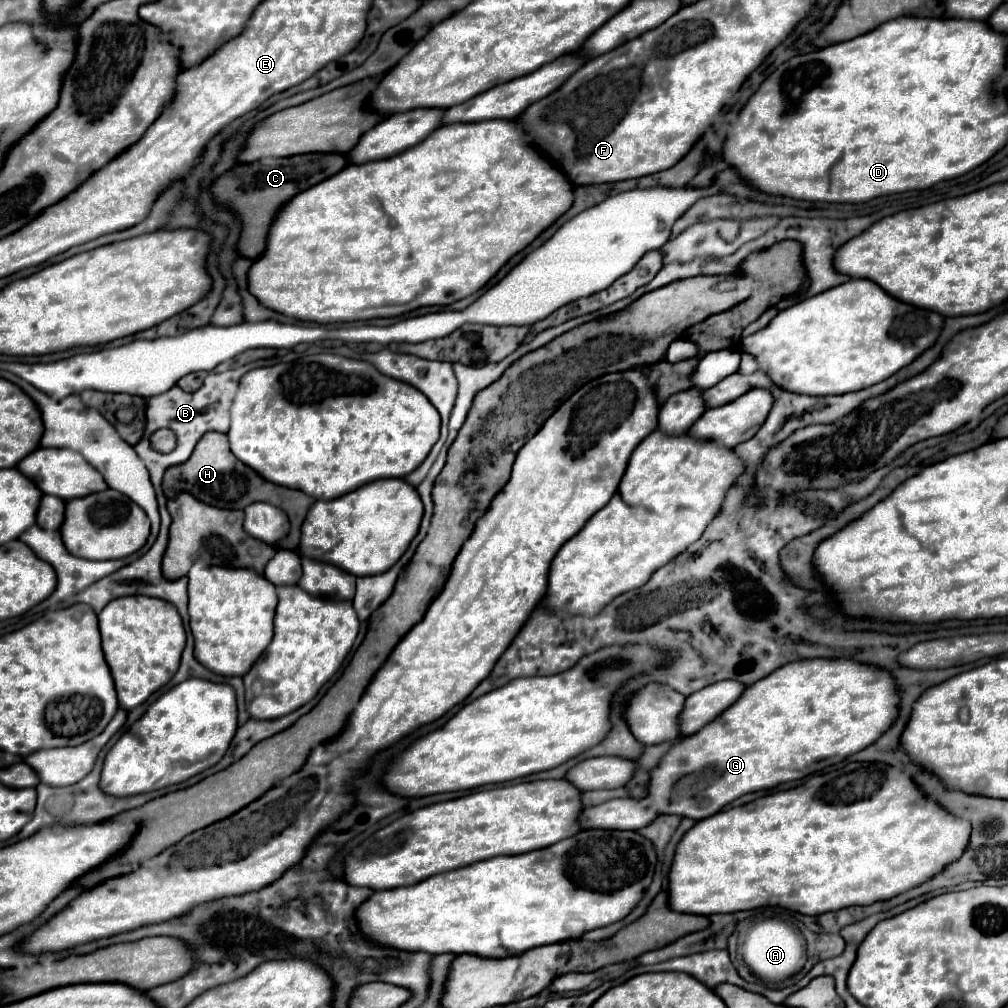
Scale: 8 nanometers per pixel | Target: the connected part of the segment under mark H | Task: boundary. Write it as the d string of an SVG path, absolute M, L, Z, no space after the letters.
M208 432L202 436L200 444L196 444L192 456L188 462L184 462L182 466L172 466L166 470L164 474L164 494L168 498L174 498L176 492L190 492L194 498L198 498L204 504L216 506L216 508L228 508L228 510L244 510L248 504L254 502L268 502L268 504L276 504L276 508L282 508L292 524L292 532L288 536L288 540L284 540L284 548L288 550L296 550L298 542L300 542L300 526L304 522L304 516L308 514L308 508L314 504L314 498L300 492L300 490L290 490L284 486L276 486L268 480L264 480L258 472L254 472L252 468L248 468L246 464L242 464L228 446L228 438L226 434L218 434L218 432Z

